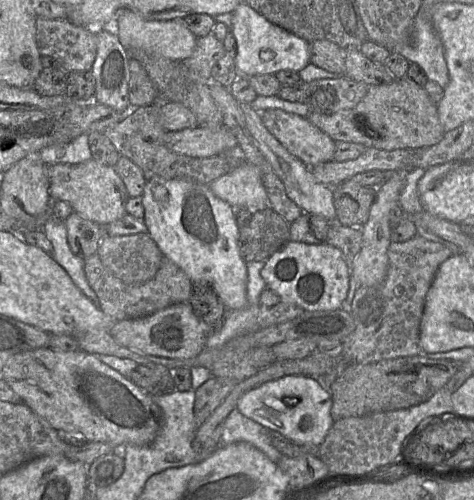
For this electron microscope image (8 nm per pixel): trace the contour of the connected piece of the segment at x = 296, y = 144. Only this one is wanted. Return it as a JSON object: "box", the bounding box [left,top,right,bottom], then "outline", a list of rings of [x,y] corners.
{"box":[260,109,335,167],"outline":[[[281,109],[260,111],[268,131],[308,167],[334,160],[335,141],[307,118]]]}

